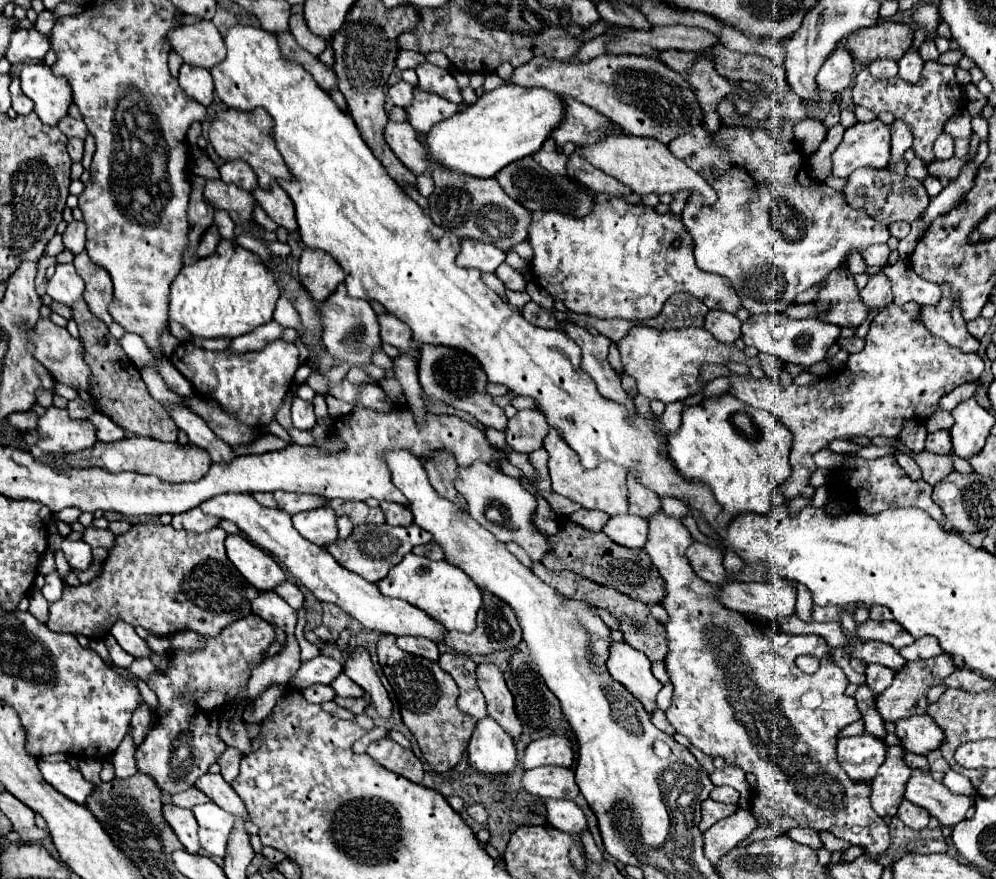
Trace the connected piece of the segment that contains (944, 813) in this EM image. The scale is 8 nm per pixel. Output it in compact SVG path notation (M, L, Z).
M913 770L911 780L907 782L905 798L927 808L929 816L939 820L939 826L959 824L965 820L967 808L973 804L973 798L947 790L941 782L933 780L931 774L923 774L919 770Z

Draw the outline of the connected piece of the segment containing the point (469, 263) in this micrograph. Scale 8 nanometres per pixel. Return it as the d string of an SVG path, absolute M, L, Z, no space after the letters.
M465 238L461 242L461 252L457 256L457 264L465 268L477 268L481 272L495 272L495 268L505 260L505 252L479 242L479 240L469 240Z

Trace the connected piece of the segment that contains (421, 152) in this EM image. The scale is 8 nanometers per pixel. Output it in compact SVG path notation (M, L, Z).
M389 122L385 128L385 140L397 158L415 174L421 176L429 170L425 146L417 140L417 132L409 122Z

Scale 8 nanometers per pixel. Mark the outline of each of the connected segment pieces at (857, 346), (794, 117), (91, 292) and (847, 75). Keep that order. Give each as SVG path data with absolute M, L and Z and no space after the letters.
M853 336L853 338L839 338L839 340L837 340L837 344L839 344L843 350L847 350L849 354L855 354L855 352L861 352L861 350L863 350L865 340L863 340L863 338Z
M739 80L735 82L735 86L747 92L751 102L771 98L779 104L779 108L771 112L769 128L721 126L717 134L709 134L703 126L699 126L693 128L693 132L689 132L687 136L679 136L669 144L671 154L687 162L691 170L699 172L703 168L711 168L713 172L717 172L717 178L709 182L719 196L715 206L703 204L703 196L693 192L681 216L683 224L695 240L697 266L705 272L715 272L729 278L735 292L739 292L743 308L747 308L749 314L777 314L793 304L795 294L825 280L825 276L847 258L851 248L885 244L891 234L885 224L873 220L871 216L867 216L867 212L851 208L841 192L825 186L823 182L813 180L807 174L807 162L793 138L793 126L807 118L807 110L803 100L799 100L793 90L769 94L757 82L749 80Z
M86 250L81 252L81 254L75 255L73 264L77 268L79 276L85 282L85 296L83 296L83 300L87 302L89 310L99 320L103 320L105 324L111 324L113 318L109 316L107 306L113 300L113 284L111 284L109 274L89 260Z
M837 48L837 52L831 52L831 56L825 60L823 68L817 74L817 86L819 90L829 90L833 94L845 90L853 82L855 64L851 54L845 48Z

